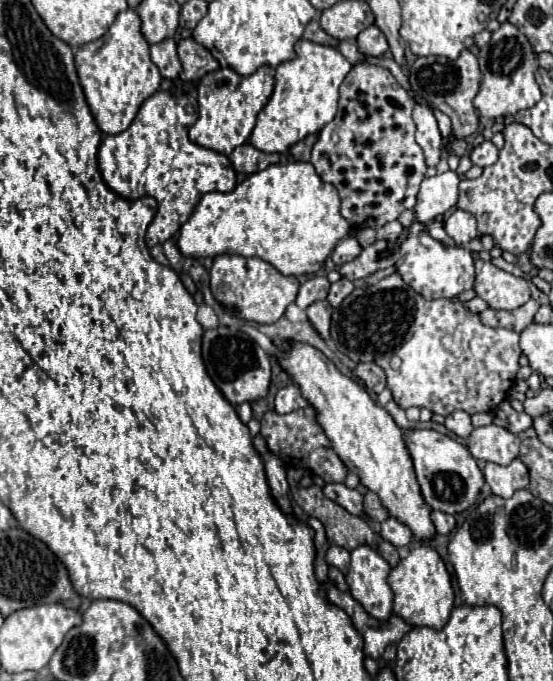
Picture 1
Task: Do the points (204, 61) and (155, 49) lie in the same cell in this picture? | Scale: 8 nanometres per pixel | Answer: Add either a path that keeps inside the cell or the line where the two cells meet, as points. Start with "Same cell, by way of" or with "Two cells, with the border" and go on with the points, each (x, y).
Two cells, with the border (178, 40), (177, 53), (181, 65), (183, 66), (183, 70), (181, 71), (181, 74), (178, 76), (178, 78)

